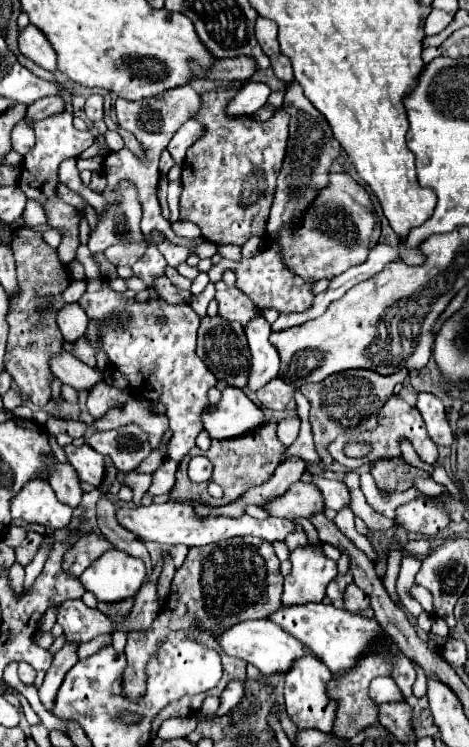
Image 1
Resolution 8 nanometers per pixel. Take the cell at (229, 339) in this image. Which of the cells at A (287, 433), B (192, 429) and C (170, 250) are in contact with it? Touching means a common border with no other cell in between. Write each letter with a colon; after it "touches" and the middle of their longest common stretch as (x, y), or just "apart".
A: apart
B: touches (200, 357)
C: apart

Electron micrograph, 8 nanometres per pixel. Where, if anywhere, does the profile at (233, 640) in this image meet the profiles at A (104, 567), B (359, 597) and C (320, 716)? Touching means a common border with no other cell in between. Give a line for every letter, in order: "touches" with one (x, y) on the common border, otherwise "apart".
A: apart
B: apart
C: touches (295, 660)

